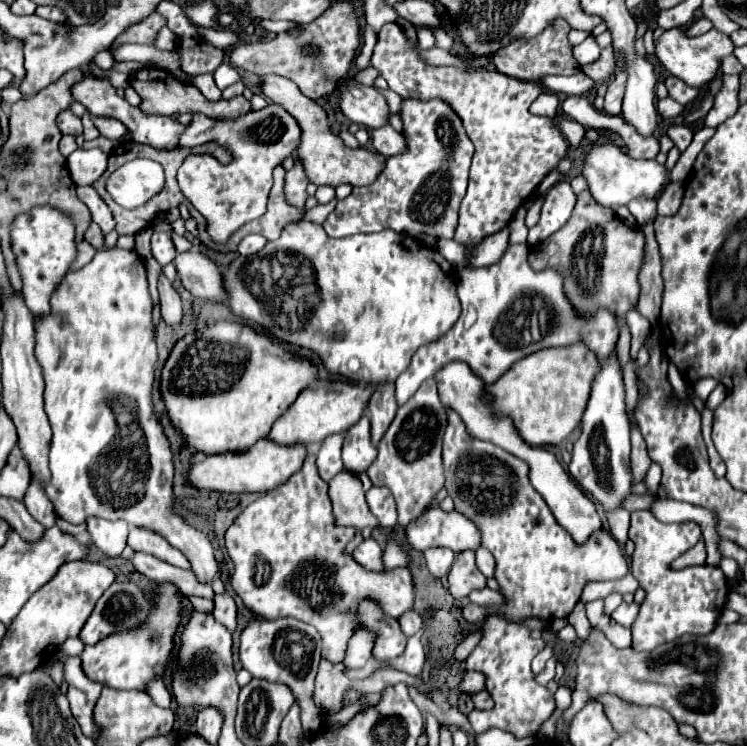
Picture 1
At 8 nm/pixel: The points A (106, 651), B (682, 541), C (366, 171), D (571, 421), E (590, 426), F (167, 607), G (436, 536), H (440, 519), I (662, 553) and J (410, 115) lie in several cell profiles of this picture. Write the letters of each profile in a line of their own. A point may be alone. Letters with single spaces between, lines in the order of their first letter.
A F
B I
C
D
E
G H
J

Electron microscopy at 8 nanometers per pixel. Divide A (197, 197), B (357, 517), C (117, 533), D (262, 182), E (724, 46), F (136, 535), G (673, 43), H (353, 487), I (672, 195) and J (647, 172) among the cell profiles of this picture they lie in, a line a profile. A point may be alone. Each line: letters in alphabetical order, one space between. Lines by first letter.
A D
B H
C
E G
F
I
J

